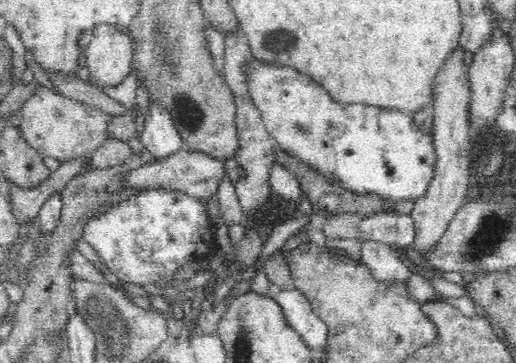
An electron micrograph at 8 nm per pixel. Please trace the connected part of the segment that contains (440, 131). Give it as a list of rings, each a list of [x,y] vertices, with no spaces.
[[[457,44],[448,55],[445,65],[437,73],[432,84],[432,142],[435,163],[433,175],[422,196],[415,199],[411,217],[414,221],[416,237],[410,247],[422,256],[443,235],[447,222],[466,203],[474,191],[469,184],[470,163],[473,142],[467,139],[470,128],[469,101],[471,101],[470,67],[463,55],[465,48]]]

